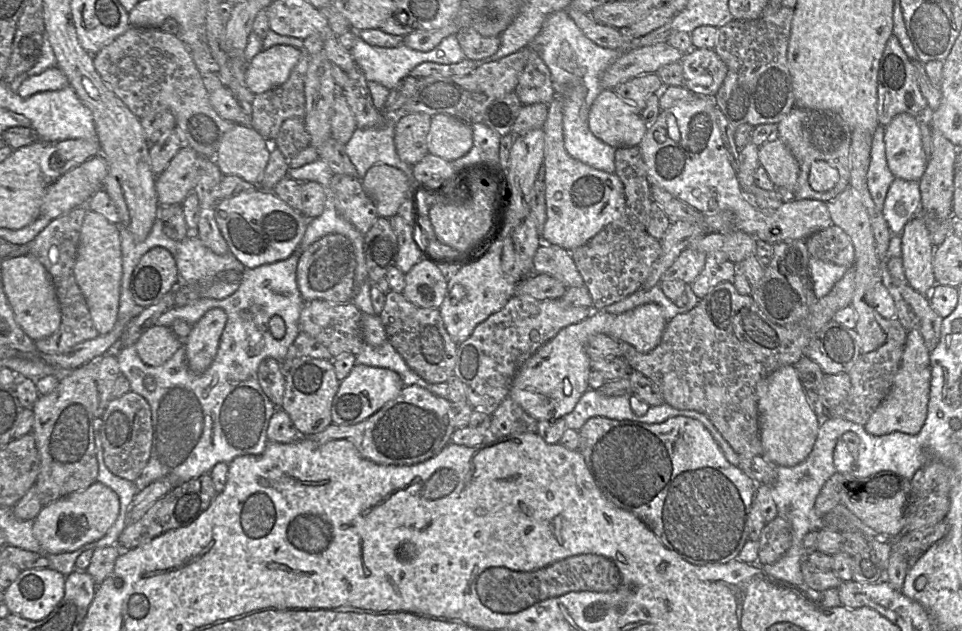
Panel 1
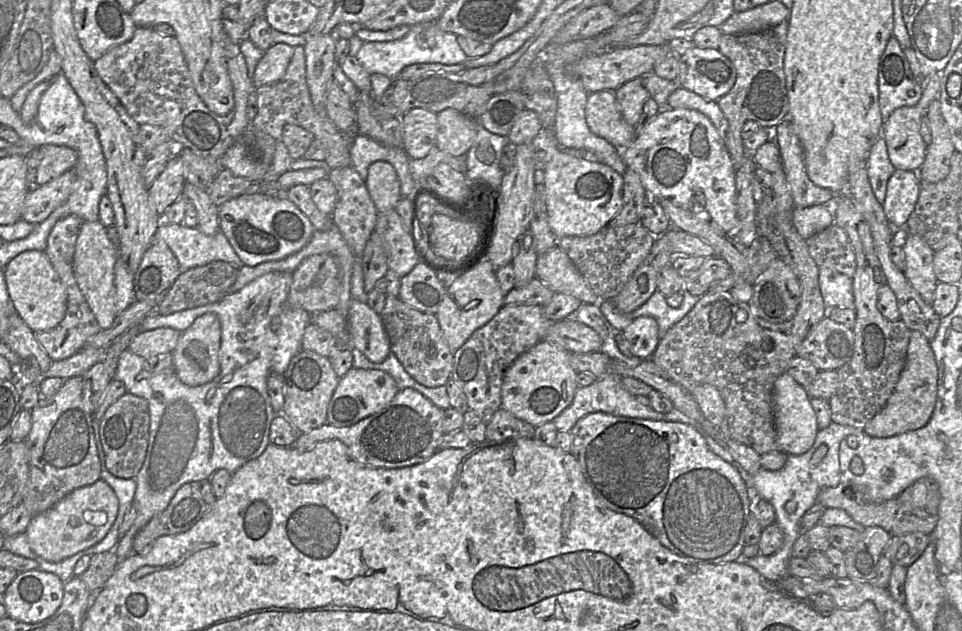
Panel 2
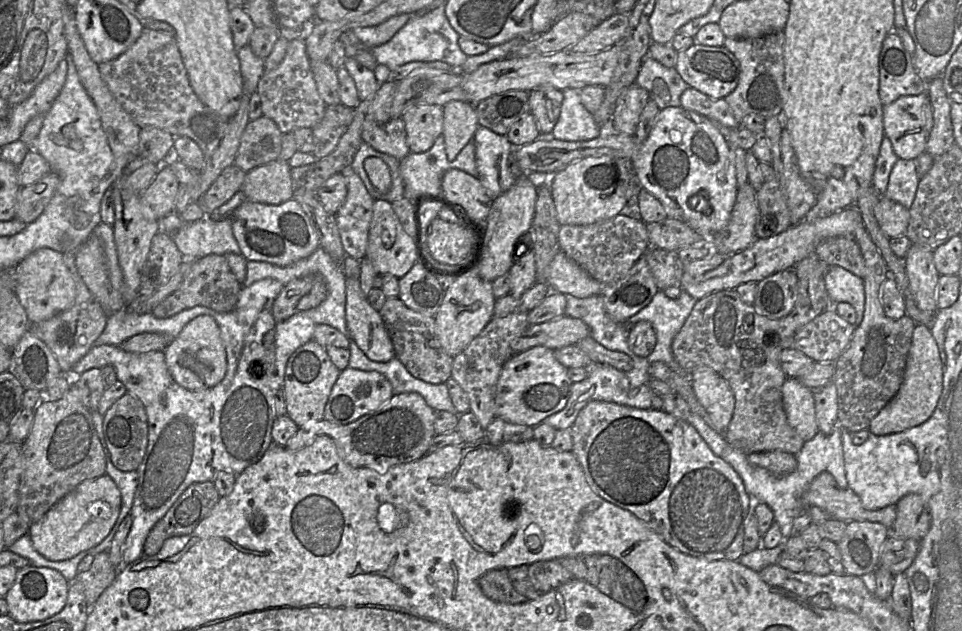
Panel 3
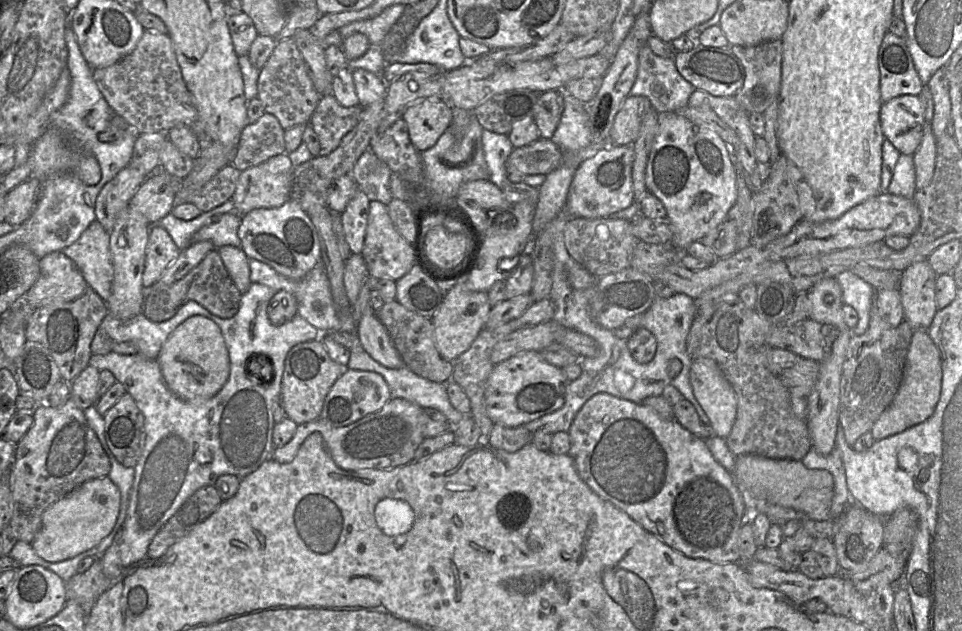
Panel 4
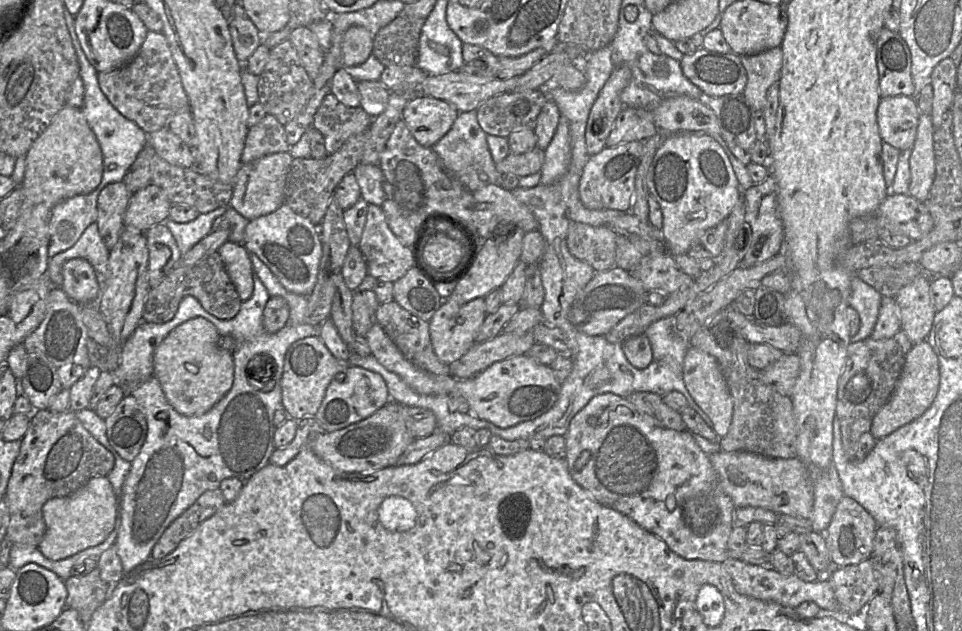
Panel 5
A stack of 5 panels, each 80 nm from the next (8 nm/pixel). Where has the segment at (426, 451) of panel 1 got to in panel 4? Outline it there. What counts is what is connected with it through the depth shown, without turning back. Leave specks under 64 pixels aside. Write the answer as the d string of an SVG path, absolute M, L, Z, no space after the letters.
M391 398L379 411L369 414L347 426L334 427L321 419L299 424L293 438L284 446L274 448L271 458L279 463L291 462L306 438L314 432L319 432L333 460L344 470L395 468L414 461L415 452L425 439L423 425L424 408L403 398Z

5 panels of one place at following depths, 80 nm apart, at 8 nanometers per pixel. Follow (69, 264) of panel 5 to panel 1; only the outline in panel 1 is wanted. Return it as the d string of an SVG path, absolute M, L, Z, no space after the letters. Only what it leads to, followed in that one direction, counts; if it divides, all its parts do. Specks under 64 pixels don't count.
M29 254L1 259L2 286L17 324L37 341L52 335L60 326L61 310L55 287L45 267Z

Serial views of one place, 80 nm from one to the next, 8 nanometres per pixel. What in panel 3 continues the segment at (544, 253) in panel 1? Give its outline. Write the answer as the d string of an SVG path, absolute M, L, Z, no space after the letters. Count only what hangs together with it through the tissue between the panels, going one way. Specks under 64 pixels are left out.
M561 250L554 256L547 269L545 284L551 292L559 292L576 298L600 295L602 288L602 284L593 279Z

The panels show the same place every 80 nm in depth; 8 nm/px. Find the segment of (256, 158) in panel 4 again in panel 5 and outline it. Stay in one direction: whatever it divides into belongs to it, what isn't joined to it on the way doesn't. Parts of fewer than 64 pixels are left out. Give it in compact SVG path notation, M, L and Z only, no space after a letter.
M266 113L260 122L249 127L241 162L246 164L269 154L289 152L290 148L284 126L275 116Z

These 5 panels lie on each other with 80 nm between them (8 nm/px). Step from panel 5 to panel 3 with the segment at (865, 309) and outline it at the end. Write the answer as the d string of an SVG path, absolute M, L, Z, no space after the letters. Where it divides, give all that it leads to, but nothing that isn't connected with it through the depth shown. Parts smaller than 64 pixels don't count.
M838 266L829 267L823 276L824 285L832 306L850 304L856 312L855 327L864 317L865 291L862 278Z

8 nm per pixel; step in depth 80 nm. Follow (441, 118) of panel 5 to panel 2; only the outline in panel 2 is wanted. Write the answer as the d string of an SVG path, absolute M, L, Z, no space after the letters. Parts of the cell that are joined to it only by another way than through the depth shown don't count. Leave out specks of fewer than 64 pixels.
M414 108L401 117L403 128L402 148L410 159L426 157L436 145L438 132L437 113Z

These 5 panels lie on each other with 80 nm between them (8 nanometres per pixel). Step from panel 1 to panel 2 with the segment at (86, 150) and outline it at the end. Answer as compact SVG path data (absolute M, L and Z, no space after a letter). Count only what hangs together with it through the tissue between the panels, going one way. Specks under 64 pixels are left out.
M43 145L28 148L25 154L29 186L41 186L73 169L77 152L67 146Z

